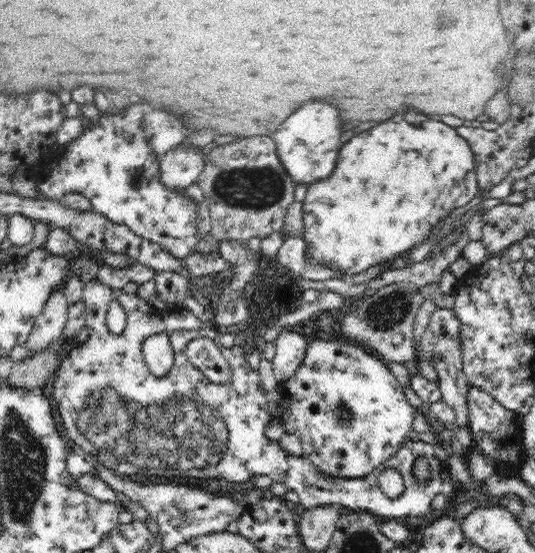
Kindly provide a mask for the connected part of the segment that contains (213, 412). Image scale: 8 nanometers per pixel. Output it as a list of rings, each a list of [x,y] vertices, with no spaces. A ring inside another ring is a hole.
[[[98,280],[91,281],[91,283],[85,284],[81,301],[85,304],[86,326],[87,328],[89,328],[91,335],[89,336],[88,340],[85,340],[80,344],[73,344],[66,348],[66,350],[61,352],[59,369],[56,375],[50,381],[50,387],[48,387],[47,390],[48,393],[50,393],[52,400],[54,401],[56,411],[60,413],[61,419],[63,420],[66,429],[66,431],[64,431],[63,434],[71,443],[71,445],[73,445],[74,448],[76,448],[77,450],[85,451],[87,455],[95,457],[97,461],[105,464],[106,467],[108,469],[111,469],[115,474],[120,475],[122,477],[127,477],[127,473],[131,473],[131,475],[135,475],[135,473],[147,473],[147,475],[155,473],[155,475],[159,475],[159,477],[185,477],[185,475],[187,475],[187,477],[195,477],[195,479],[222,479],[223,481],[231,481],[231,483],[243,483],[243,481],[246,481],[247,479],[252,479],[255,476],[265,475],[268,478],[272,479],[272,481],[277,481],[277,483],[283,483],[287,490],[294,491],[295,493],[297,493],[300,502],[307,509],[315,508],[316,506],[322,506],[325,504],[338,504],[339,507],[349,508],[353,511],[360,510],[374,515],[383,515],[385,517],[398,520],[402,520],[407,515],[427,515],[426,522],[433,519],[431,509],[429,508],[429,503],[431,503],[431,499],[433,499],[435,495],[439,495],[439,493],[444,493],[445,495],[451,497],[451,495],[453,495],[454,491],[456,490],[457,484],[450,477],[450,473],[448,472],[448,465],[443,464],[439,459],[437,459],[437,457],[435,457],[435,454],[433,453],[433,448],[430,444],[427,444],[426,442],[419,443],[419,445],[423,445],[422,454],[421,451],[417,451],[417,440],[410,440],[403,443],[401,449],[398,451],[398,456],[396,458],[393,457],[392,460],[387,459],[387,461],[383,461],[380,467],[377,467],[370,475],[367,475],[367,477],[365,478],[337,479],[335,477],[330,477],[326,476],[325,474],[322,474],[321,472],[319,472],[319,470],[317,470],[317,468],[313,466],[313,464],[307,458],[295,457],[290,453],[287,453],[287,451],[283,449],[283,446],[281,446],[281,442],[279,442],[279,440],[271,440],[269,439],[269,437],[267,437],[267,435],[265,435],[265,428],[271,425],[273,417],[267,410],[267,398],[265,398],[264,389],[262,387],[261,380],[259,379],[259,372],[255,370],[249,362],[244,360],[243,355],[245,353],[243,349],[239,347],[239,345],[235,344],[235,346],[233,346],[232,348],[224,348],[222,345],[219,345],[219,349],[222,351],[222,354],[227,359],[227,362],[229,362],[229,364],[231,365],[232,378],[231,383],[229,383],[229,385],[216,384],[212,381],[209,381],[207,377],[205,377],[205,374],[200,369],[197,369],[194,365],[191,365],[191,363],[187,361],[187,358],[182,354],[182,349],[185,347],[185,344],[190,339],[195,339],[199,337],[209,337],[217,342],[217,340],[221,337],[222,331],[218,330],[214,326],[208,325],[205,325],[204,327],[199,328],[196,331],[171,331],[171,333],[167,331],[167,338],[169,338],[170,344],[172,345],[172,348],[174,349],[175,353],[174,362],[173,365],[170,367],[170,370],[163,377],[159,377],[155,374],[152,374],[150,372],[150,369],[146,365],[146,361],[144,360],[144,355],[142,352],[142,345],[145,339],[152,337],[153,335],[158,335],[160,333],[165,332],[164,319],[162,318],[161,313],[153,309],[153,307],[151,307],[151,305],[149,305],[147,301],[139,299],[139,297],[137,297],[136,294],[125,294],[125,292],[123,292],[122,289],[111,288],[111,286],[107,286],[106,284],[103,284]],[[113,301],[116,301],[119,305],[121,305],[121,307],[123,307],[126,313],[126,329],[120,335],[111,334],[111,332],[109,332],[109,329],[107,328],[106,313],[108,307],[111,305],[111,303],[113,303]],[[417,455],[427,458],[427,460],[429,460],[429,464],[432,470],[431,479],[429,479],[429,481],[425,481],[425,483],[420,483],[420,481],[416,481],[416,479],[413,478],[413,472],[411,472],[411,467],[413,467],[413,460],[417,457]],[[389,463],[392,463],[393,467],[397,464],[399,474],[405,476],[405,486],[403,488],[403,491],[393,499],[387,497],[385,493],[381,491],[377,479],[377,477],[381,475],[381,473],[384,473],[390,467]],[[303,481],[308,481],[310,485],[312,485],[312,495],[309,495],[307,492],[305,492],[305,490],[303,490]]]

